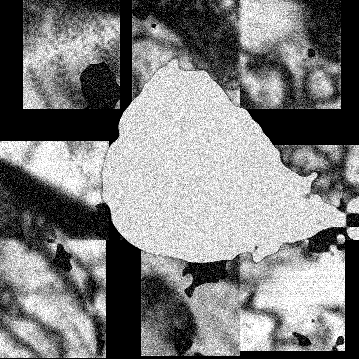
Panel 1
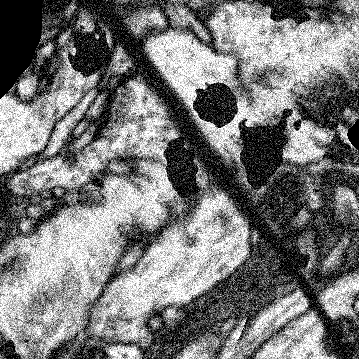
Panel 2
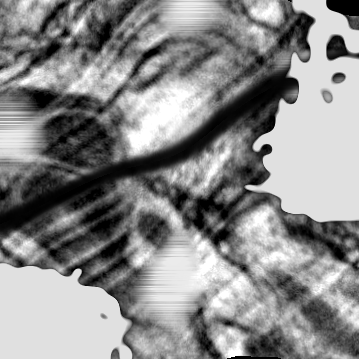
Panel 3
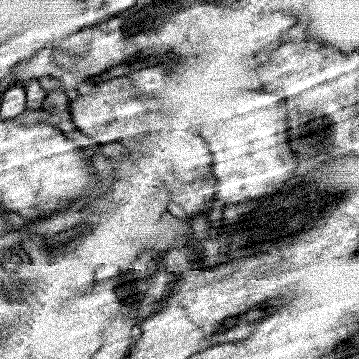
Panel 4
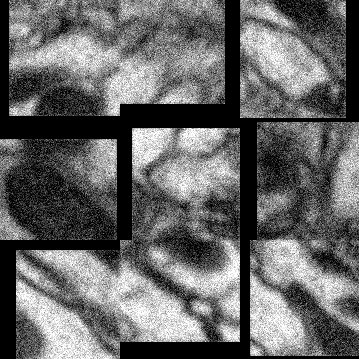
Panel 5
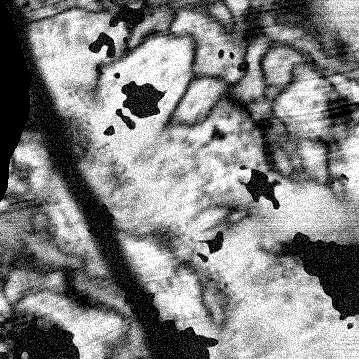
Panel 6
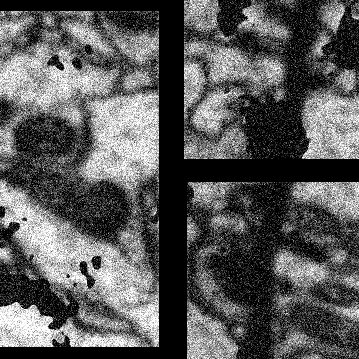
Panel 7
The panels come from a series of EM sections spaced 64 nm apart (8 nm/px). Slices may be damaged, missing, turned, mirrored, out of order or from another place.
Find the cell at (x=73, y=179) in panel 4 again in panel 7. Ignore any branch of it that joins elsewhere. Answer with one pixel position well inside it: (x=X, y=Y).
(x=329, y=135)

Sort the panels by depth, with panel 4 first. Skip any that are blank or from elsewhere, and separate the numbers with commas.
4, 7, 5, 1, 3, 2, 6

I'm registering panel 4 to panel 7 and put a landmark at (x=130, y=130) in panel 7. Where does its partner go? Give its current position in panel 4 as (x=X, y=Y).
(x=244, y=130)

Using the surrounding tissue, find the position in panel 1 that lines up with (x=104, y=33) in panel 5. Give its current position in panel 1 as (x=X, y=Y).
(x=321, y=188)

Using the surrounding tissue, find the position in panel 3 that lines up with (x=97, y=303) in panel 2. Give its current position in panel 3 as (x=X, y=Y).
(x=260, y=295)

